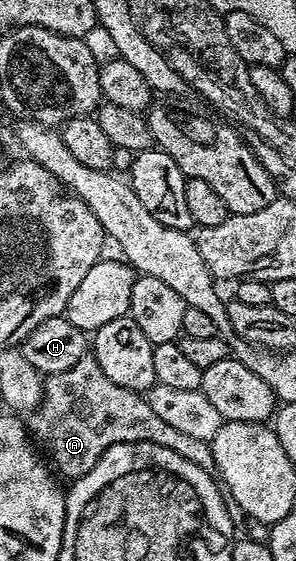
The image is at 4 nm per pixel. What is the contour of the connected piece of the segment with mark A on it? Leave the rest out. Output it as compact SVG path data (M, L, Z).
M93 354L80 358L80 362L72 366L72 370L45 377L42 403L29 417L28 431L37 447L48 457L49 463L66 476L89 477L92 466L100 463L106 448L113 444L135 444L141 440L171 448L176 454L180 454L182 460L200 466L204 474L218 476L216 458L207 441L191 438L181 430L168 426L168 422L156 418L145 395L124 386L116 386L116 382L112 382L108 374L100 370Z

